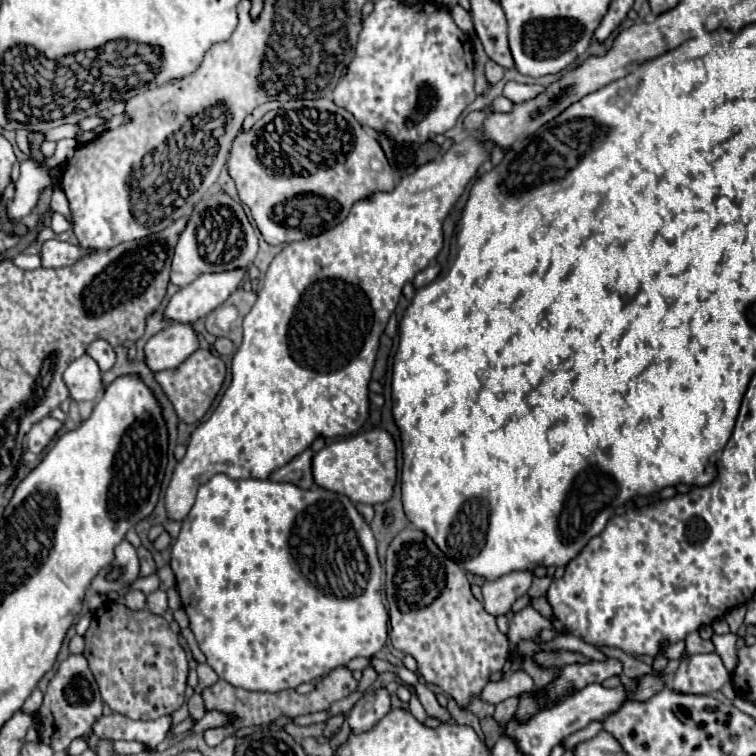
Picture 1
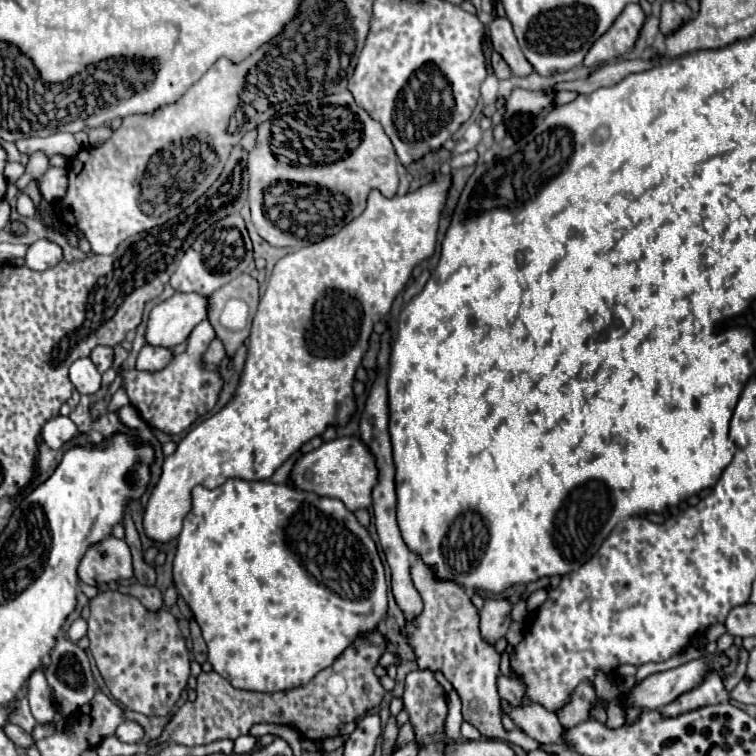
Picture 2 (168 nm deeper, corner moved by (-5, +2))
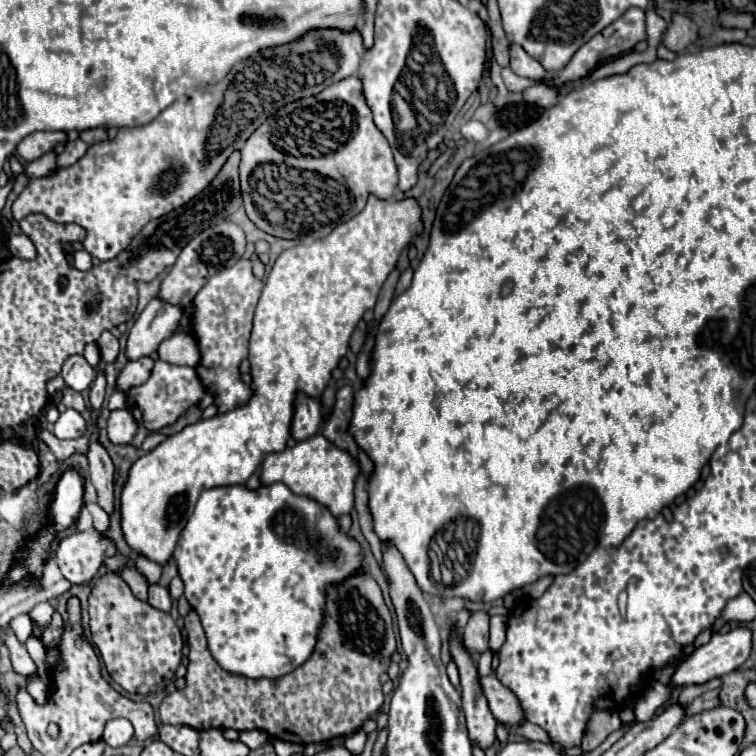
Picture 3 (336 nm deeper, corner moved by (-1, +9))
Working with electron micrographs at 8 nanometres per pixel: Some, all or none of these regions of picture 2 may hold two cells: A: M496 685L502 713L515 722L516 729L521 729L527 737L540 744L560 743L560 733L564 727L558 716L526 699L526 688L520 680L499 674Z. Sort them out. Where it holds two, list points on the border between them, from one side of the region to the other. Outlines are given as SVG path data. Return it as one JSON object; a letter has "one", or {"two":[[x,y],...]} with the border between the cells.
{"A":{"two":[[500,699],[507,698],[514,703],[525,699]]}}

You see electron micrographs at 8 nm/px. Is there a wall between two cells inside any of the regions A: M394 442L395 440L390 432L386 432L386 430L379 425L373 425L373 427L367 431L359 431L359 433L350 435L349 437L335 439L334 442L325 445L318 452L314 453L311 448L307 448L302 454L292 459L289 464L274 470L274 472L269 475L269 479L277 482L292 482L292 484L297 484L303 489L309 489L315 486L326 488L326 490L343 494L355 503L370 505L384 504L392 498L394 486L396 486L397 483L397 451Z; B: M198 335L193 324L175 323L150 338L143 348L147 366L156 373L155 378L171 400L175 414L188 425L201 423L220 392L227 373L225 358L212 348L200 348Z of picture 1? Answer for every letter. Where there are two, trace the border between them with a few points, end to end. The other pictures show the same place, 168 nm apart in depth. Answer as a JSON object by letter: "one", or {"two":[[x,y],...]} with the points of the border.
{"A":{"two":[[315,453],[311,459],[311,472],[313,482],[316,485]]},"B":{"two":[[200,348],[174,368],[160,370],[156,373]]}}

